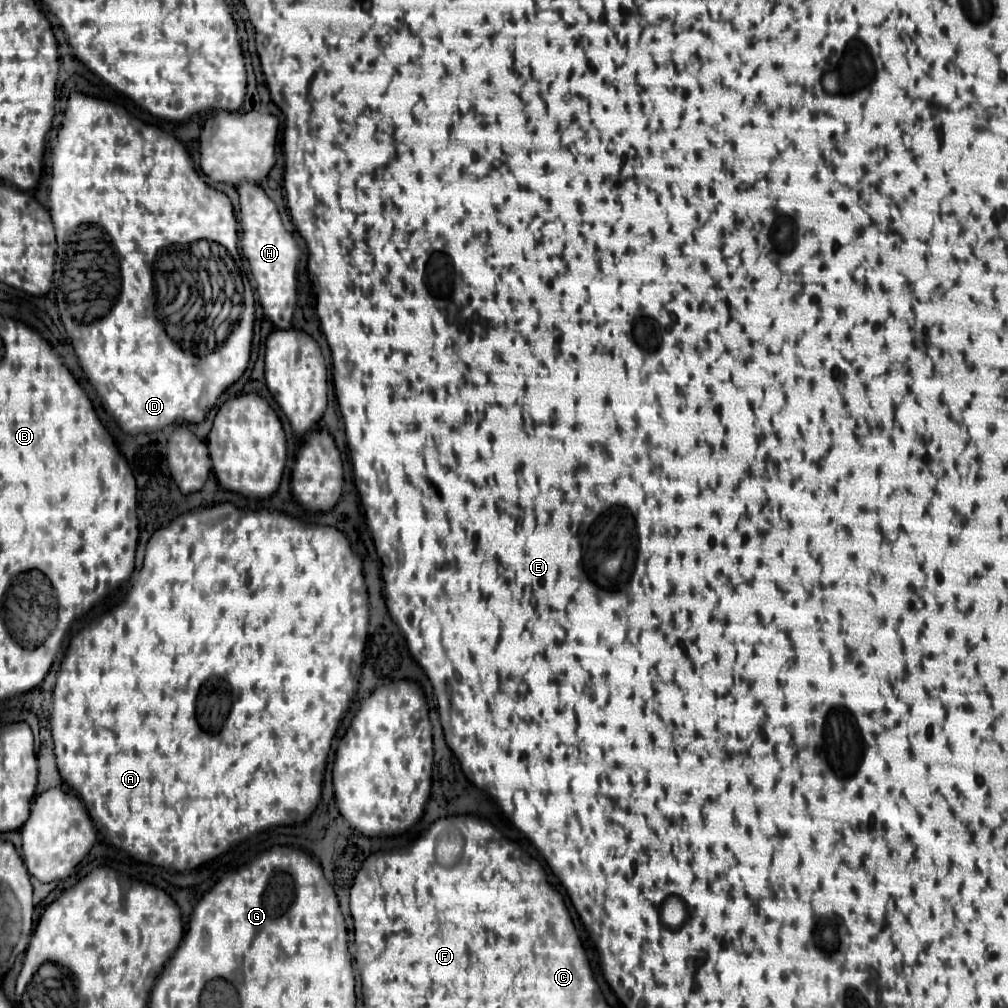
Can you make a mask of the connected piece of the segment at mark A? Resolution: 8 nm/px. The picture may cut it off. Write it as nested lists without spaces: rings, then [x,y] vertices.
[[[219,503],[181,513],[171,525],[157,529],[147,543],[143,569],[127,597],[71,639],[53,689],[51,735],[57,767],[63,781],[83,799],[95,825],[99,823],[99,831],[137,861],[191,871],[253,833],[273,825],[305,821],[319,803],[325,759],[333,735],[359,689],[369,623],[367,599],[361,561],[355,557],[345,533],[335,527],[307,527],[299,519],[279,511],[249,511],[233,503]]]

